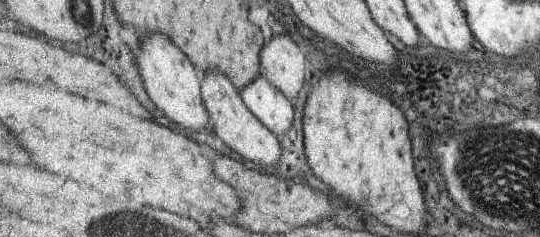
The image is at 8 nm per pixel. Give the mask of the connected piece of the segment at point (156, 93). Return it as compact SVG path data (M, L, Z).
M155 34L153 38L145 40L141 50L143 54L139 58L139 68L151 100L179 127L191 128L196 132L212 128L211 116L201 94L201 78L197 74L197 67L189 62L189 58L163 34Z

